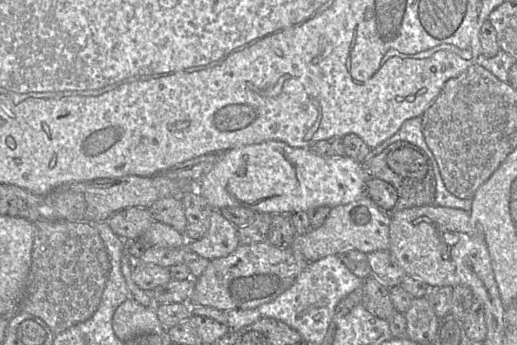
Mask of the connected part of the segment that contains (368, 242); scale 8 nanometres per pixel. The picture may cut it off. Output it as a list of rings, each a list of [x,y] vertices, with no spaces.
[[[362,196],[349,204],[331,208],[320,227],[296,235],[291,247],[299,251],[309,263],[350,250],[358,250],[365,254],[378,250],[388,251],[390,221],[391,219],[382,214],[367,196]]]

